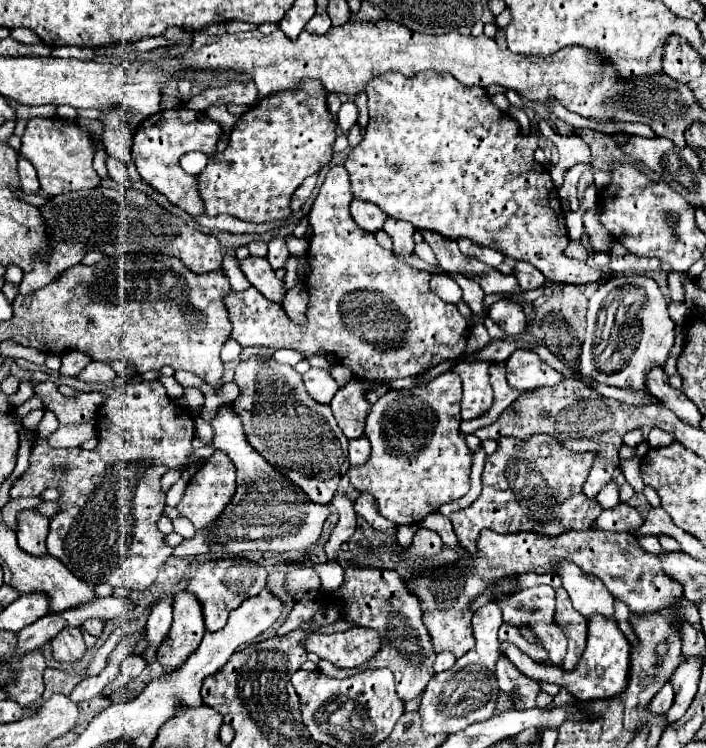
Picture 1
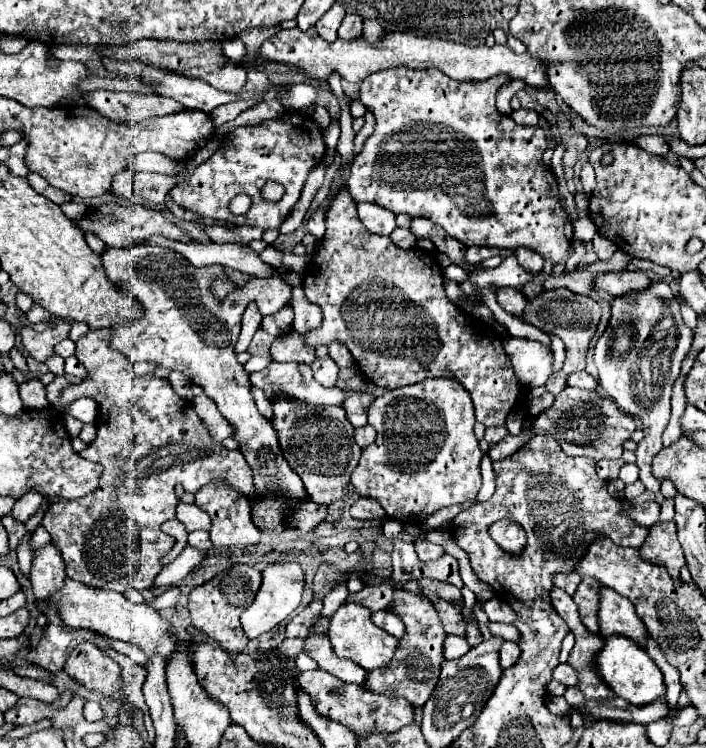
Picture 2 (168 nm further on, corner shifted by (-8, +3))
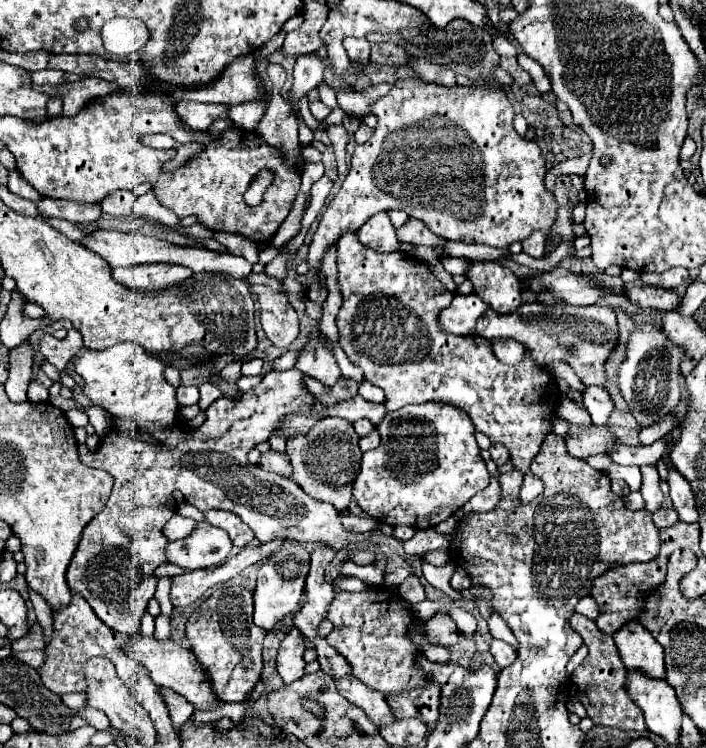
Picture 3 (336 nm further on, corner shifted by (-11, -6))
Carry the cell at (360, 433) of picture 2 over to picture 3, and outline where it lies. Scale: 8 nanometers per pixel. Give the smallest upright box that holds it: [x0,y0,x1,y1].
[359,429,381,451]

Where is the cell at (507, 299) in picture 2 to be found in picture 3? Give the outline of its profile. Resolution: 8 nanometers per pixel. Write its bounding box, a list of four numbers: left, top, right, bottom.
[465,261,521,313]

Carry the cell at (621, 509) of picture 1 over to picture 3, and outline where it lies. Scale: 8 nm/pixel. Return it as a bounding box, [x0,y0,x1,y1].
[653,507,679,527]

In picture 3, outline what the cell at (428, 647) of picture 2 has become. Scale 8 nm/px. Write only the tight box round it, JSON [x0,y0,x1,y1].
[387,683,441,725]

